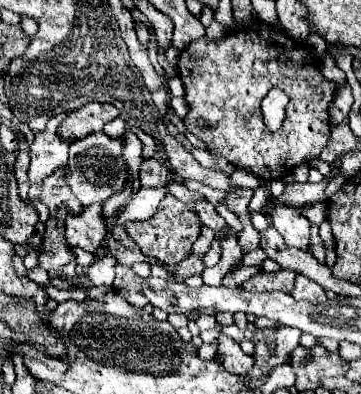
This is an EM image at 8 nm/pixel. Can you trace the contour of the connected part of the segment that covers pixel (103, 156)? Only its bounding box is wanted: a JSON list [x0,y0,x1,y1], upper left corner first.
[66,133,128,205]

